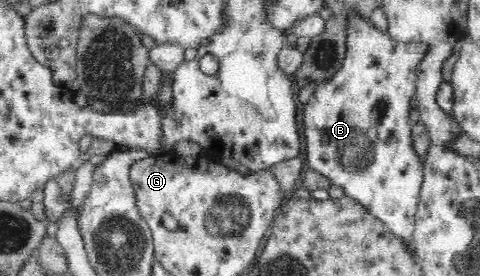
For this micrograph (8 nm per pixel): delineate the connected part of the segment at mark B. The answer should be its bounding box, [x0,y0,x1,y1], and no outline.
[299,16,429,260]

